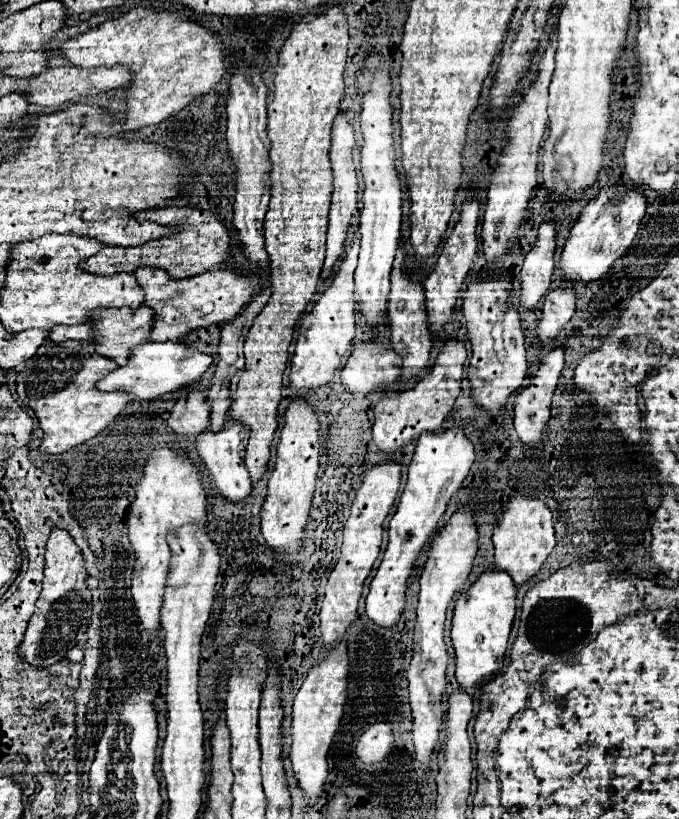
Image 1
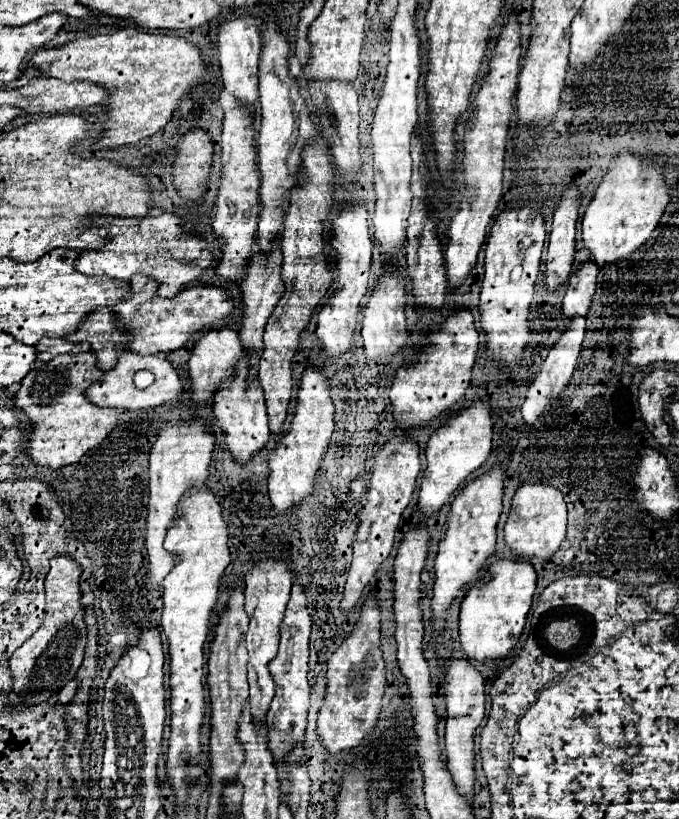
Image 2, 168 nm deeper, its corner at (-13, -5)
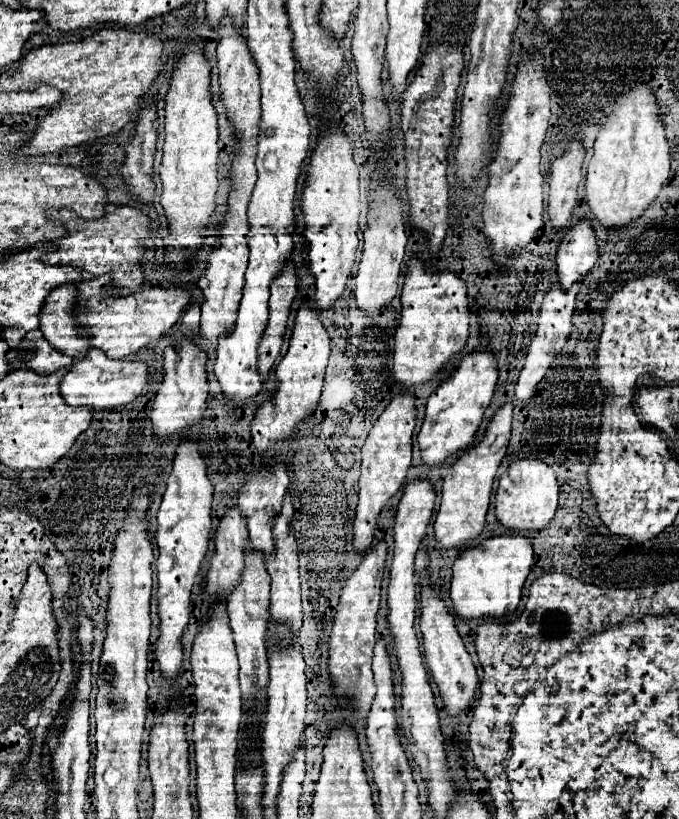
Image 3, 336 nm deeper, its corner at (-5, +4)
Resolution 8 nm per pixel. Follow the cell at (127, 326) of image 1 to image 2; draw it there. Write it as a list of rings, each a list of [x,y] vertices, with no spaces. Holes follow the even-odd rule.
[[[110,308],[92,310],[76,328],[76,332],[64,336],[64,340],[68,342],[88,342],[102,372],[110,370],[116,364],[118,356],[126,352],[122,348],[122,344],[126,342],[124,338],[126,336],[122,334],[122,330],[114,328],[114,314],[110,312]]]

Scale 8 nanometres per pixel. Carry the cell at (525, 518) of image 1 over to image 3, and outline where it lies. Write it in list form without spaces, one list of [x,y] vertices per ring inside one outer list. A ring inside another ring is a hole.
[[[536,459],[514,461],[500,477],[496,491],[496,517],[512,533],[526,535],[530,531],[544,529],[558,507],[558,481],[554,471]]]

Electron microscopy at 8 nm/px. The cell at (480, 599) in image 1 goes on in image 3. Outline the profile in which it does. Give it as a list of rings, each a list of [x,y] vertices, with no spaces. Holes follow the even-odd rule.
[[[522,535],[492,537],[468,551],[464,551],[454,563],[450,599],[454,613],[460,619],[482,617],[506,617],[512,615],[520,603],[524,581],[532,567],[532,545]]]

